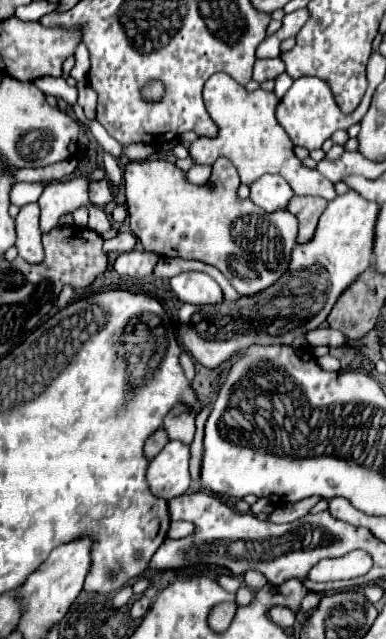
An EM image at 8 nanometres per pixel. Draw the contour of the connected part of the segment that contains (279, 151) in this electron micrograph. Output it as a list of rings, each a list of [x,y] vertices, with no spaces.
[[[217,72],[208,78],[204,86],[204,102],[210,118],[218,124],[218,136],[198,138],[196,142],[192,142],[190,156],[196,160],[196,164],[214,164],[218,158],[228,158],[238,170],[242,184],[252,184],[262,174],[280,174],[288,180],[290,188],[296,194],[320,196],[324,200],[336,198],[334,184],[318,170],[304,168],[302,162],[294,156],[294,144],[274,116],[278,104],[274,92],[264,92],[260,88],[248,92],[228,74]]]

